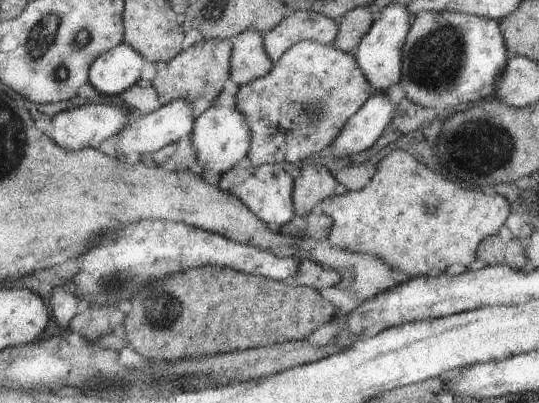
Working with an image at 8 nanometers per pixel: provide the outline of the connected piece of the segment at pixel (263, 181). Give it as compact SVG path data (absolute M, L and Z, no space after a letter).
M246 163L222 174L219 186L223 191L235 194L261 221L278 229L297 217L294 206L294 183L293 177L279 164L255 167Z

